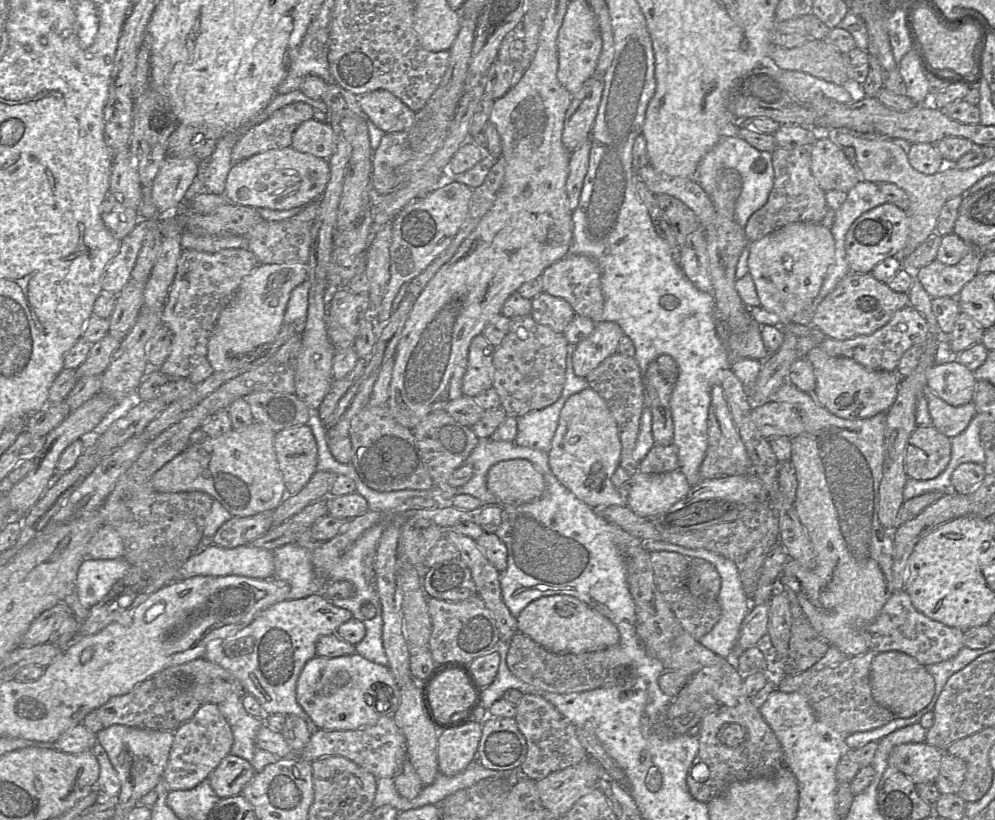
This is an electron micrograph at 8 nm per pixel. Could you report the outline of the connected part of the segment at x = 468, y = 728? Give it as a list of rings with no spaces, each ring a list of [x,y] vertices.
[[[470,719],[460,726],[439,731],[437,742],[439,773],[455,776],[475,760],[482,727],[482,723]]]

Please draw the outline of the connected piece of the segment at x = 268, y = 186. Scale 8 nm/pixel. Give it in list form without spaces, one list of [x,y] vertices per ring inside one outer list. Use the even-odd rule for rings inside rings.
[[[292,146],[270,149],[235,162],[226,177],[224,196],[234,204],[289,210],[318,201],[329,180],[328,159],[302,153]]]

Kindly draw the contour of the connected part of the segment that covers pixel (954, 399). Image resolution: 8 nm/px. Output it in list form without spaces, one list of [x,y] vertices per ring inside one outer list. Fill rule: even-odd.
[[[954,361],[933,364],[927,372],[926,386],[944,402],[957,407],[972,401],[976,381],[973,372]]]

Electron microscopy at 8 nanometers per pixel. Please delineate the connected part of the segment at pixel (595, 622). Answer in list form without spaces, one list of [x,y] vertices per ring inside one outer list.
[[[570,595],[543,596],[532,601],[517,617],[517,625],[518,632],[557,654],[603,650],[620,639],[617,626],[609,618]]]

